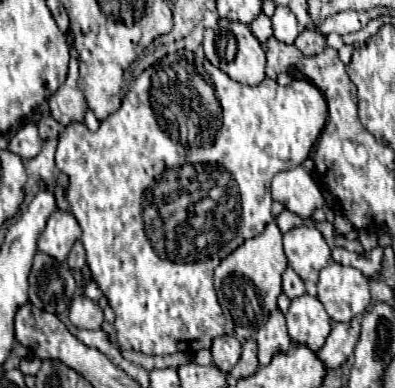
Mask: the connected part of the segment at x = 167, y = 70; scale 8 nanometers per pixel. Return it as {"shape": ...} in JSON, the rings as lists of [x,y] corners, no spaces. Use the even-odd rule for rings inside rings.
{"shape":[[[179,51],[175,55],[165,55],[163,59],[159,59],[155,65],[151,65],[149,69],[145,69],[137,79],[135,83],[129,87],[121,107],[109,115],[105,121],[101,121],[101,127],[97,131],[89,131],[83,123],[71,123],[65,127],[65,131],[61,133],[61,139],[59,139],[59,145],[57,145],[57,155],[55,155],[55,163],[57,167],[69,175],[69,189],[67,189],[67,201],[71,205],[71,213],[75,215],[75,219],[79,221],[81,229],[83,229],[83,235],[81,235],[81,243],[85,239],[85,251],[87,251],[87,265],[91,269],[91,275],[93,279],[97,281],[97,285],[101,287],[101,291],[107,295],[111,307],[115,309],[117,313],[117,319],[115,319],[115,329],[117,329],[117,341],[119,341],[119,347],[121,349],[133,349],[133,351],[141,351],[141,353],[147,353],[147,355],[169,355],[169,353],[175,353],[175,351],[185,351],[185,353],[195,353],[199,347],[203,349],[209,349],[211,347],[211,341],[217,337],[225,334],[234,333],[234,324],[223,315],[223,309],[217,301],[217,293],[215,293],[215,287],[213,287],[213,271],[215,267],[203,267],[203,259],[197,259],[195,263],[173,263],[173,261],[165,261],[161,257],[157,257],[157,253],[153,251],[149,239],[145,237],[145,227],[143,227],[143,205],[141,205],[141,199],[143,199],[143,193],[147,187],[155,185],[157,177],[163,175],[169,167],[181,167],[183,163],[195,163],[195,161],[205,161],[205,163],[211,163],[211,165],[223,165],[231,175],[233,179],[237,181],[239,185],[239,195],[241,195],[241,223],[237,227],[237,233],[235,233],[235,245],[243,243],[245,239],[251,239],[255,235],[261,235],[263,229],[267,227],[267,223],[273,221],[273,215],[271,213],[271,207],[273,203],[271,195],[271,181],[275,173],[279,171],[285,171],[285,169],[291,169],[291,167],[297,167],[301,165],[309,153],[311,153],[311,147],[315,145],[323,125],[327,121],[327,103],[322,93],[311,84],[311,82],[301,79],[294,79],[291,85],[287,87],[281,87],[277,81],[273,79],[263,79],[259,85],[255,87],[249,87],[249,85],[241,85],[233,79],[229,79],[221,69],[213,67],[207,59],[201,59],[201,63],[195,61],[193,53],[189,51]],[[217,99],[219,99],[219,105],[221,105],[221,127],[219,127],[219,133],[217,133]],[[181,123],[185,123],[187,127],[187,133],[195,133],[195,149],[191,149],[193,145],[183,145],[181,143]]]}

